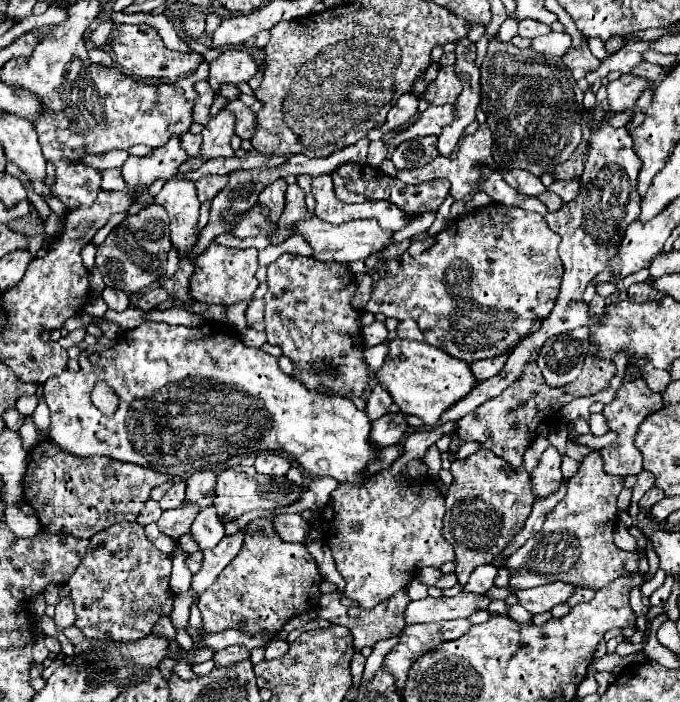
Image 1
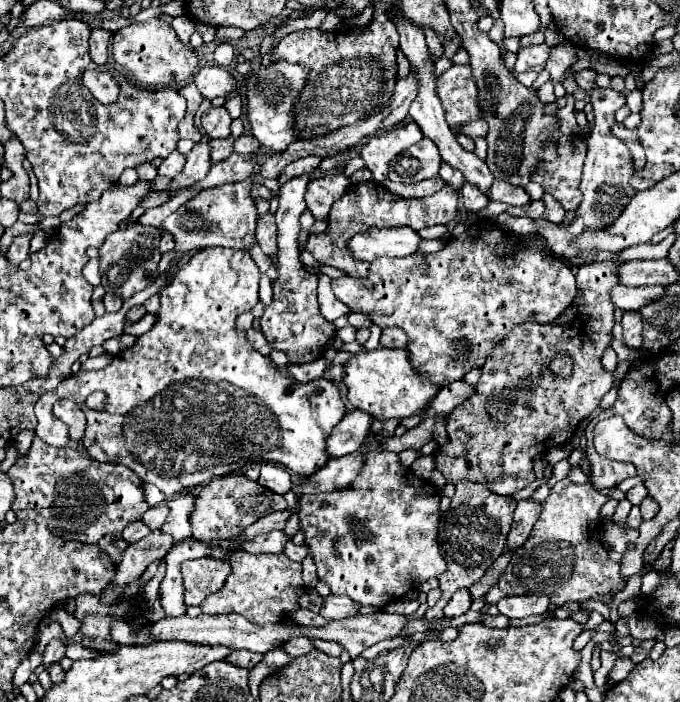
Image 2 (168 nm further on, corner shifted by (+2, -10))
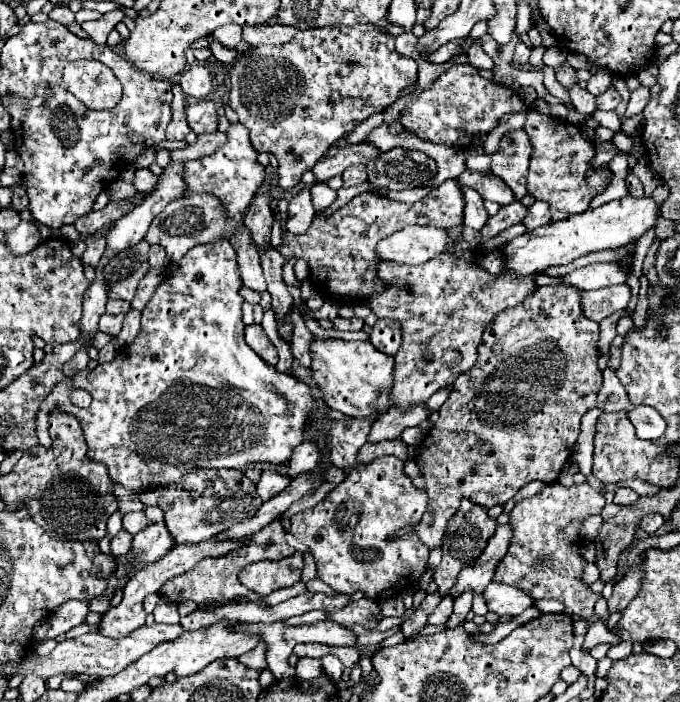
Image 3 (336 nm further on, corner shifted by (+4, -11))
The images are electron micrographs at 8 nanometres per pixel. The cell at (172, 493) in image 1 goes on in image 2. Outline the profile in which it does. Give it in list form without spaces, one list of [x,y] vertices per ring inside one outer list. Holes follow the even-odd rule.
[[[160,502],[158,506],[154,506],[154,508],[150,508],[148,512],[144,512],[142,520],[144,520],[152,530],[156,530],[156,528],[160,528],[160,526],[164,524],[166,516],[168,516],[168,504],[166,504],[166,502]]]

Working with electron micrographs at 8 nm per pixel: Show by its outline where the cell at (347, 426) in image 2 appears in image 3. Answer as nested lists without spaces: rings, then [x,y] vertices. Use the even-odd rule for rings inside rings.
[[[304,441],[302,447],[296,447],[290,455],[290,461],[286,465],[286,477],[294,479],[306,471],[314,471],[318,461],[322,459],[322,453],[318,449],[316,443],[310,443],[310,441]]]

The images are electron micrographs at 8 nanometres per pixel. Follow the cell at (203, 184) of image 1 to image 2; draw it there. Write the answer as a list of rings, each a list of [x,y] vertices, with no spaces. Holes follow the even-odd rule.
[[[242,180],[242,182],[232,182],[224,186],[216,186],[210,190],[198,192],[188,204],[180,206],[174,214],[170,214],[164,222],[162,228],[174,234],[176,240],[176,252],[182,258],[188,250],[192,248],[208,248],[208,246],[226,246],[226,248],[242,248],[248,250],[256,238],[256,206],[252,198],[248,198],[252,180]]]

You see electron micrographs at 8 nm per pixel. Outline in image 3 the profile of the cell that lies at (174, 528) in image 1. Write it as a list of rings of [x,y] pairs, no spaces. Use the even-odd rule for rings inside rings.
[[[66,601],[62,607],[58,607],[58,611],[54,611],[50,615],[50,629],[46,631],[44,639],[56,639],[58,635],[70,631],[72,627],[80,625],[86,619],[88,611],[86,611],[86,603],[82,601]]]

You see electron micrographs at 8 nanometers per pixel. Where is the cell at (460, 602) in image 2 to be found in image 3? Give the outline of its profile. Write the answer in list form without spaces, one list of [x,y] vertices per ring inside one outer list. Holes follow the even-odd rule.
[[[448,595],[438,603],[438,607],[432,611],[432,615],[428,617],[428,625],[442,625],[442,623],[446,623],[446,619],[450,617],[450,611],[452,611],[452,603],[454,601],[450,601],[448,599]]]

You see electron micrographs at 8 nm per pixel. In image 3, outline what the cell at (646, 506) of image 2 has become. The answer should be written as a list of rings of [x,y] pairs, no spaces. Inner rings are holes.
[[[648,515],[646,519],[642,519],[640,527],[642,527],[642,531],[646,531],[646,533],[656,533],[656,529],[658,529],[662,523],[664,523],[662,515]]]

